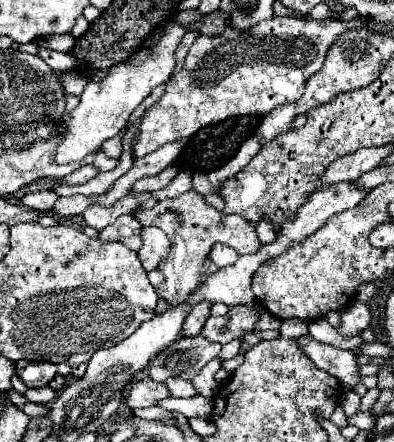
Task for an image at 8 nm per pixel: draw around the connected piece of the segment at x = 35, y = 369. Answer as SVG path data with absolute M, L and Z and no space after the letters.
M16 362L16 374L28 388L44 388L48 386L56 376L56 364L50 362Z

